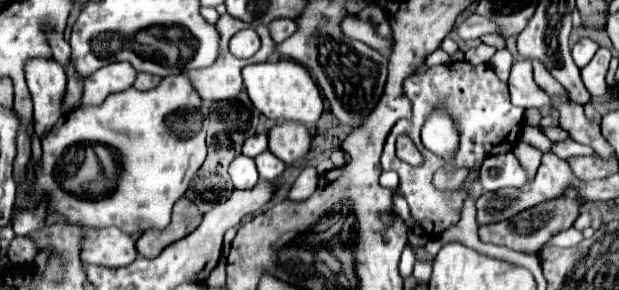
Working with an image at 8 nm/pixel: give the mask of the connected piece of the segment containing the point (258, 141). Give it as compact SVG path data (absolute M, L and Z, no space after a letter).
M256 134L256 136L252 136L244 142L242 154L246 154L248 158L256 158L264 150L268 150L268 136L266 134Z

